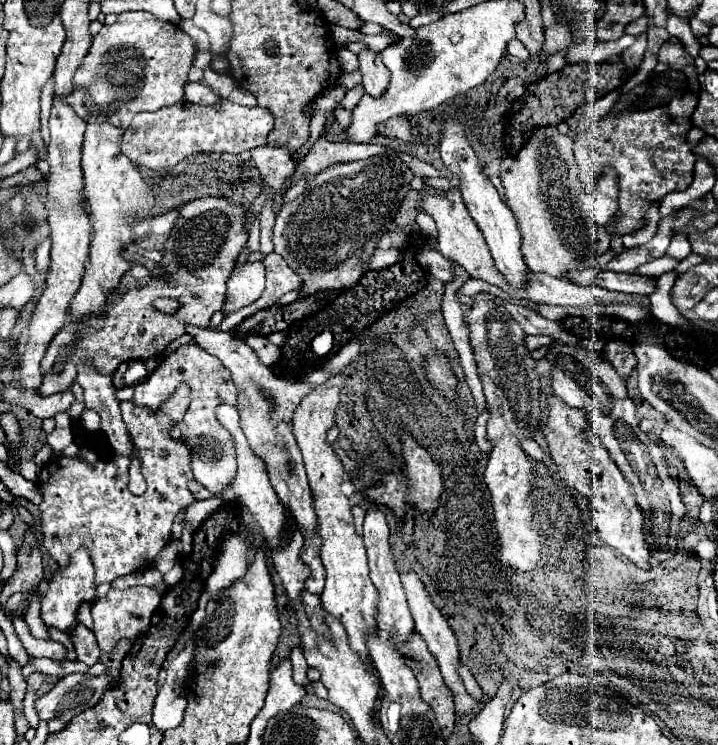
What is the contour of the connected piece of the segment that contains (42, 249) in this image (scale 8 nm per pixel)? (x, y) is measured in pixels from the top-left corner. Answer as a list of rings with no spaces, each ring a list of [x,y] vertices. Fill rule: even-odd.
[[[44,238],[36,248],[36,268],[44,272],[48,270],[48,266],[50,266],[50,238]]]

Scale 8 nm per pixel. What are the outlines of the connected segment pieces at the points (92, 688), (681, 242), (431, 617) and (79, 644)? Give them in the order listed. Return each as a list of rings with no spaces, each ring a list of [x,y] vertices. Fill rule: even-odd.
[[[68,674],[48,694],[40,696],[34,708],[40,720],[60,720],[66,724],[82,710],[94,708],[108,686],[110,676],[94,678],[86,674]]]
[[[682,226],[682,228],[676,232],[676,236],[672,238],[670,250],[668,250],[668,254],[674,256],[674,258],[678,258],[678,260],[682,260],[682,258],[686,258],[686,256],[690,254],[690,242],[688,242],[688,236],[686,236],[686,238],[682,236],[684,232],[688,232],[688,226]]]
[[[408,572],[408,574],[402,574],[402,584],[404,584],[404,590],[406,590],[406,596],[408,596],[408,606],[412,610],[412,616],[414,616],[414,622],[416,622],[416,630],[418,634],[424,638],[430,654],[436,658],[438,666],[440,666],[440,672],[448,684],[448,688],[452,690],[452,696],[454,696],[454,704],[456,704],[456,718],[464,718],[468,714],[474,714],[480,706],[478,702],[466,692],[464,684],[462,684],[462,678],[458,674],[458,664],[460,664],[460,658],[458,658],[458,644],[456,644],[456,638],[454,638],[454,632],[450,630],[448,622],[444,620],[444,616],[440,614],[440,610],[432,604],[432,600],[428,598],[426,590],[424,590],[424,584],[420,582],[420,578],[416,576],[416,572]]]
[[[79,623],[74,629],[71,641],[76,648],[76,654],[78,654],[80,662],[86,662],[88,666],[98,662],[100,648],[92,630],[88,630],[83,624]],[[86,652],[88,652],[88,656],[86,656]]]

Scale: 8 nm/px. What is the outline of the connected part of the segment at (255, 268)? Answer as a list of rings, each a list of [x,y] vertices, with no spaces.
[[[246,262],[232,270],[228,278],[228,296],[222,314],[228,316],[246,304],[252,304],[264,292],[264,266],[262,262]]]

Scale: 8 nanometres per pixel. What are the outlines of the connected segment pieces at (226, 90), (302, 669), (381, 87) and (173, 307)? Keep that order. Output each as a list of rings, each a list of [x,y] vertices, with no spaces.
[[[212,68],[204,70],[204,84],[208,84],[220,98],[228,98],[228,94],[236,88],[234,80],[228,74],[218,74]]]
[[[294,648],[294,650],[292,650],[290,662],[292,662],[292,666],[294,666],[294,680],[308,690],[308,684],[310,684],[310,680],[308,680],[308,676],[306,676],[308,664],[306,664],[306,658],[304,658],[304,654],[300,652],[300,648]]]
[[[364,50],[358,54],[360,60],[360,72],[362,72],[362,86],[364,92],[372,98],[380,98],[384,94],[384,90],[388,88],[390,82],[390,72],[384,66],[384,62],[380,62],[380,56],[372,50]]]
[[[156,298],[154,306],[156,306],[156,310],[160,310],[164,314],[174,314],[182,304],[178,300],[174,300],[174,298]]]

